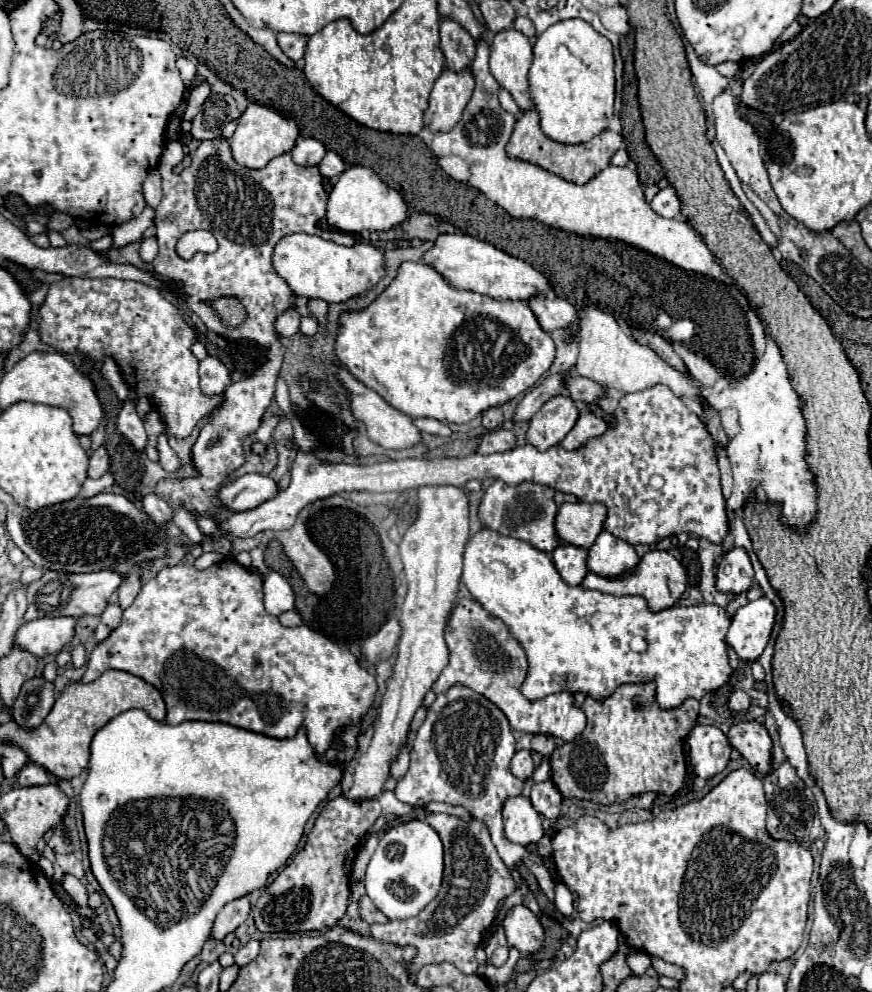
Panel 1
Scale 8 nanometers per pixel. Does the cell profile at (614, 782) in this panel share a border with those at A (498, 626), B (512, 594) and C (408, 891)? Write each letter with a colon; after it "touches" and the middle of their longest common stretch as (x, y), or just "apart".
A: touches (583, 728)
B: touches (654, 695)
C: apart

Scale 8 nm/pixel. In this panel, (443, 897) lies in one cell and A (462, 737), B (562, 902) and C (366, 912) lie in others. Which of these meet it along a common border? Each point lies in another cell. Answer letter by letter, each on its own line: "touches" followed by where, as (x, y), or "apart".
A: touches (492, 842)
B: apart
C: touches (379, 922)

